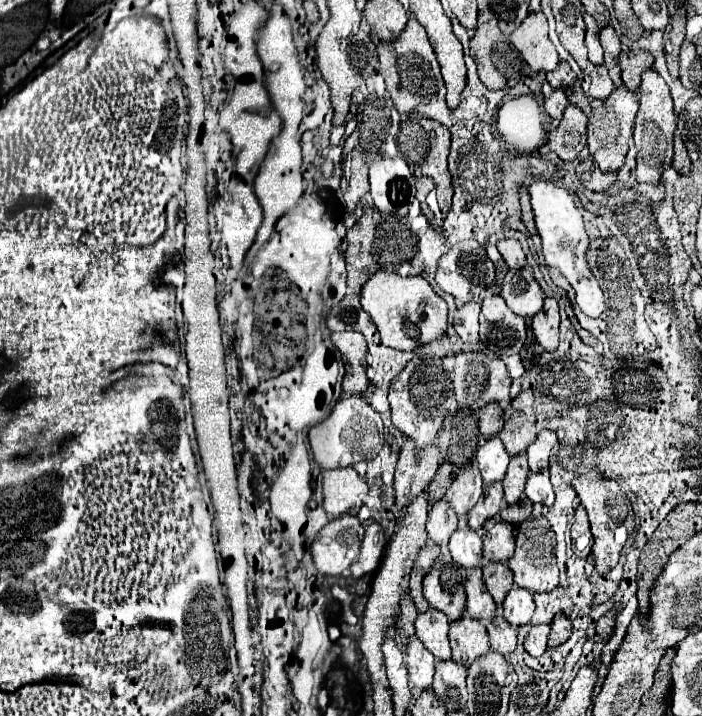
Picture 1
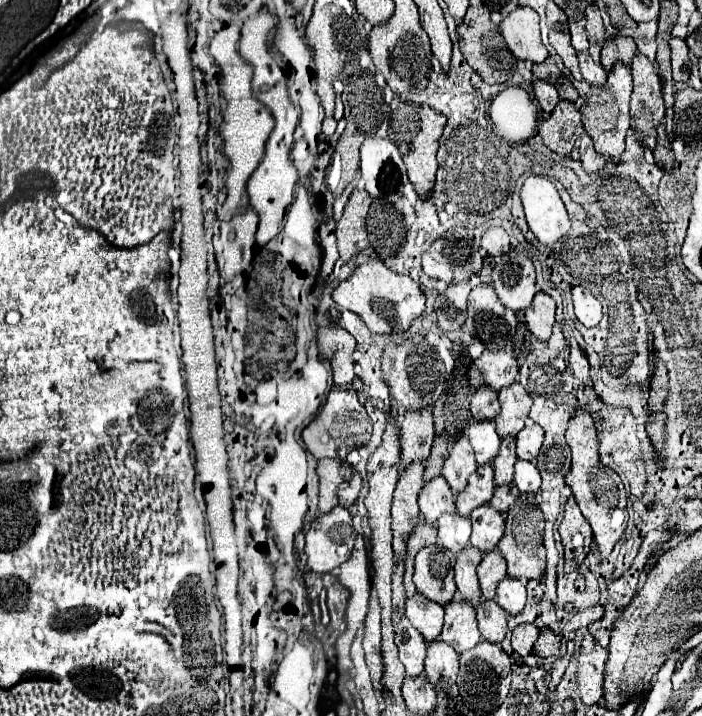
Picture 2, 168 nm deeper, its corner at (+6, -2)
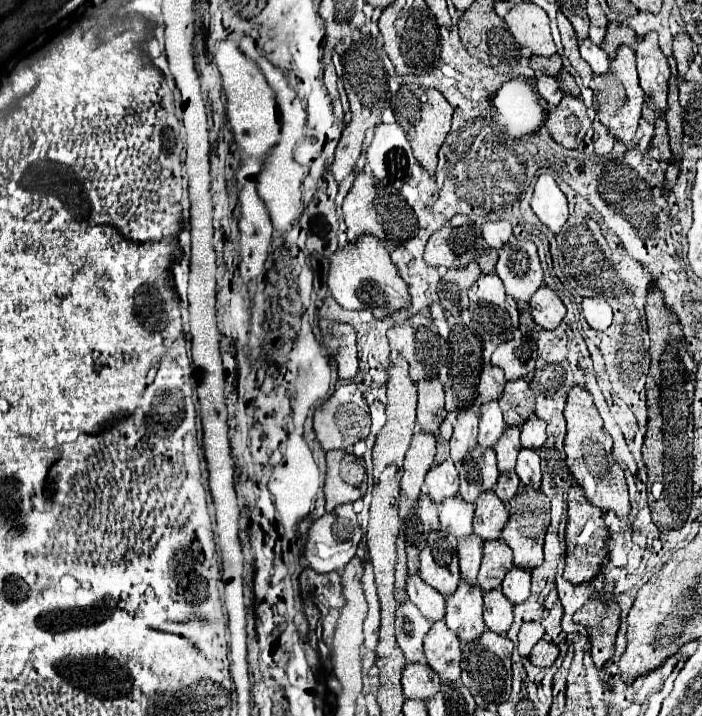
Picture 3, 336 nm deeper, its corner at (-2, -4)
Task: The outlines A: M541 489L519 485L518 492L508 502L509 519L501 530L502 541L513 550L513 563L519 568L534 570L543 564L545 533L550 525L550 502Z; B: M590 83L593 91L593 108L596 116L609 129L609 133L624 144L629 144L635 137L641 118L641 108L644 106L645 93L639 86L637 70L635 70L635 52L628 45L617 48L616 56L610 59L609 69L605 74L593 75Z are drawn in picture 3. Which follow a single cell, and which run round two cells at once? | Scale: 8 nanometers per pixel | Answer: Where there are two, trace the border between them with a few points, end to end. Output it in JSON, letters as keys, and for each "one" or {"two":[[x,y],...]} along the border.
{"A":"one","B":"one"}

